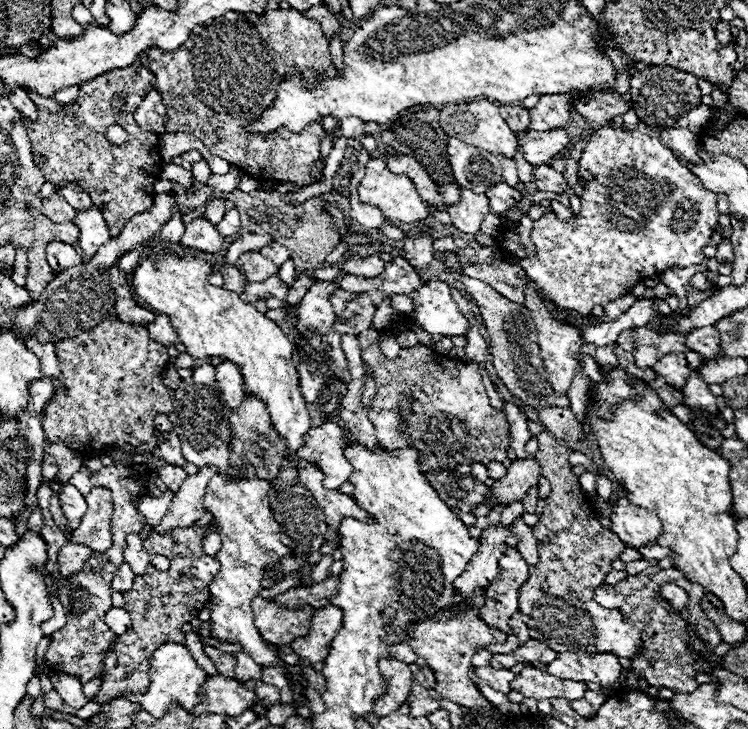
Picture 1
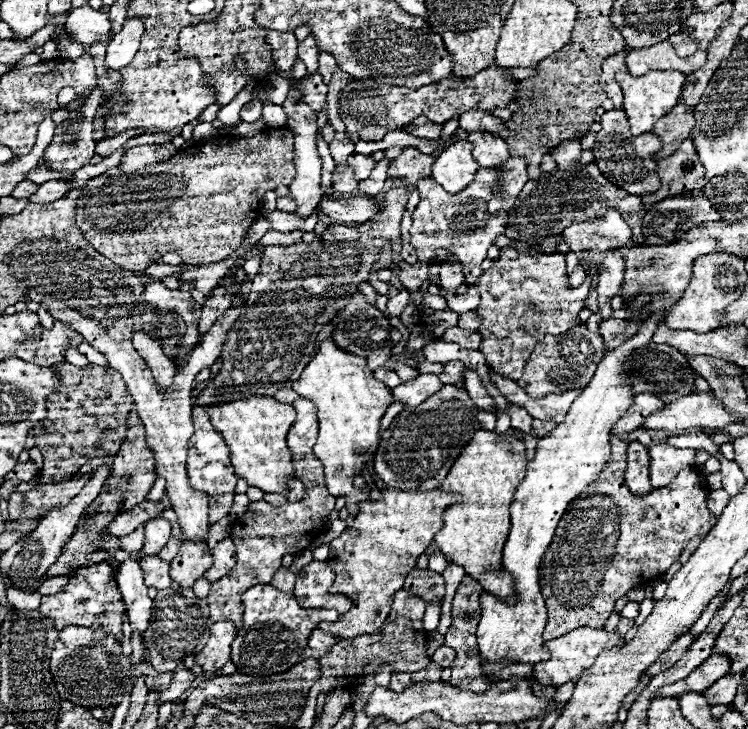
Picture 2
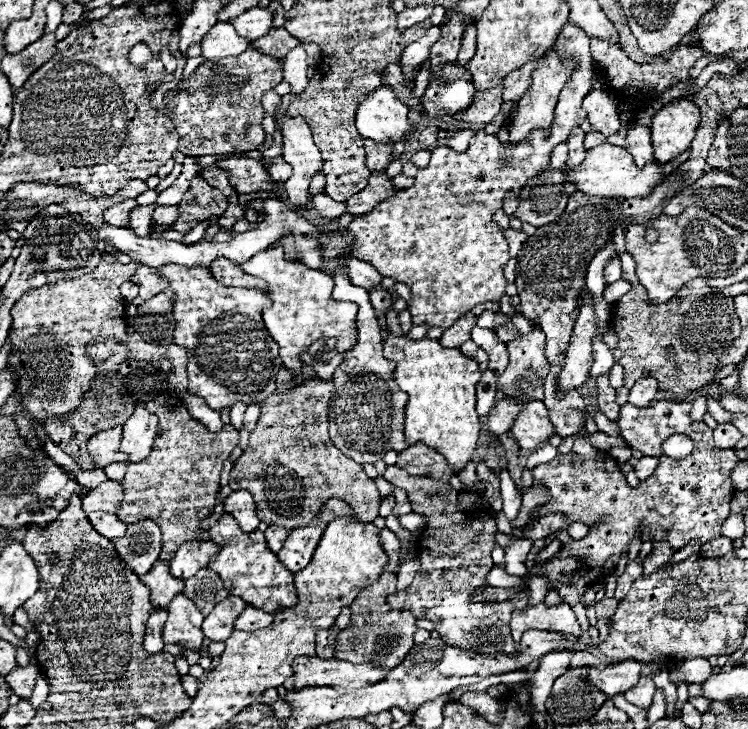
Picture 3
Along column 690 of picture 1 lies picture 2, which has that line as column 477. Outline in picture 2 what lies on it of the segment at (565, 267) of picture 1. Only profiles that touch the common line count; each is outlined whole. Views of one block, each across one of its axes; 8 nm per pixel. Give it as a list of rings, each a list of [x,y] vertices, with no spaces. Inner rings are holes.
[[[510,158],[506,166],[498,170],[482,168],[476,172],[474,182],[458,194],[448,194],[432,178],[422,178],[418,182],[420,204],[412,214],[410,244],[418,252],[420,262],[434,262],[436,250],[448,250],[458,256],[466,270],[480,266],[486,258],[486,250],[492,242],[504,234],[504,222],[508,210],[518,200],[520,190],[528,182],[528,172],[524,158]]]

